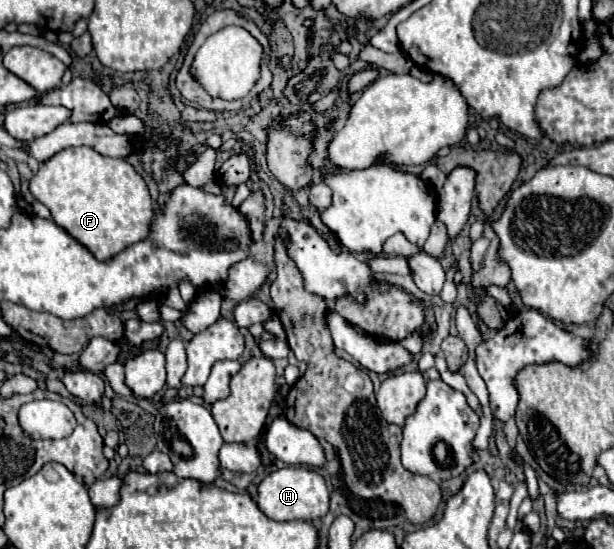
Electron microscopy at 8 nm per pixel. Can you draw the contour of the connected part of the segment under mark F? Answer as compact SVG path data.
M86 146L64 148L46 162L42 162L30 178L30 192L52 212L52 220L72 238L76 238L84 248L88 248L98 260L110 260L134 242L144 240L148 236L150 220L154 216L148 186L134 170L134 166L128 164L124 158L108 158Z

